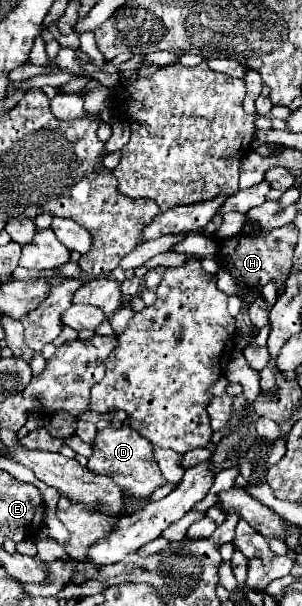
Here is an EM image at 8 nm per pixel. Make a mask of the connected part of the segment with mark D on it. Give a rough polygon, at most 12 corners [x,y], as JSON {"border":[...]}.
{"border":[[130,426],[98,430],[86,468],[128,500],[166,484],[152,442]]}

